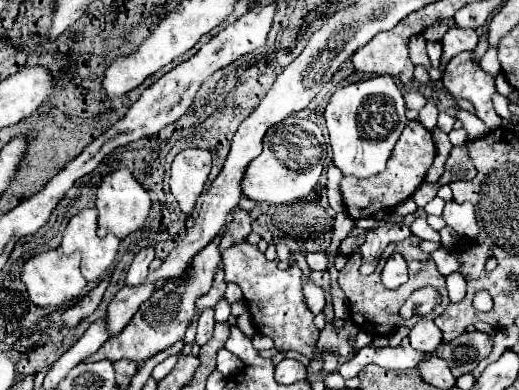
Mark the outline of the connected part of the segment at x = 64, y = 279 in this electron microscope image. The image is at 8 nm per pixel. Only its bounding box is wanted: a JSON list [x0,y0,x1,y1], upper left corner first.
[21,250,87,308]

